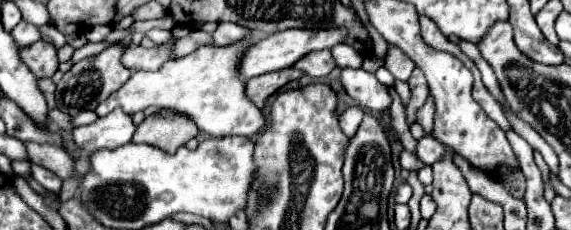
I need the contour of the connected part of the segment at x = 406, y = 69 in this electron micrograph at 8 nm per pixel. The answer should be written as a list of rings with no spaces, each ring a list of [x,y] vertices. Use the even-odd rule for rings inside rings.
[[[388,45],[388,55],[384,61],[384,67],[398,79],[398,81],[408,81],[414,69],[414,63],[396,47],[396,45]]]

